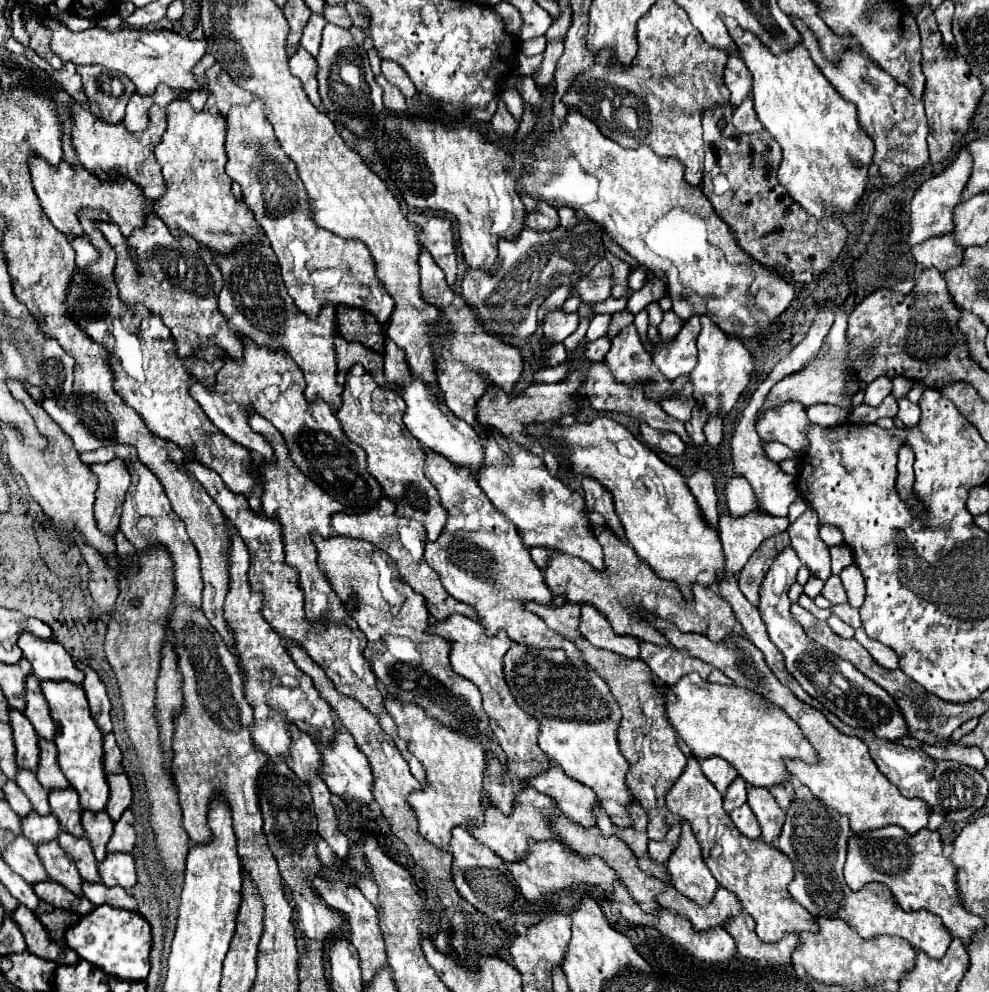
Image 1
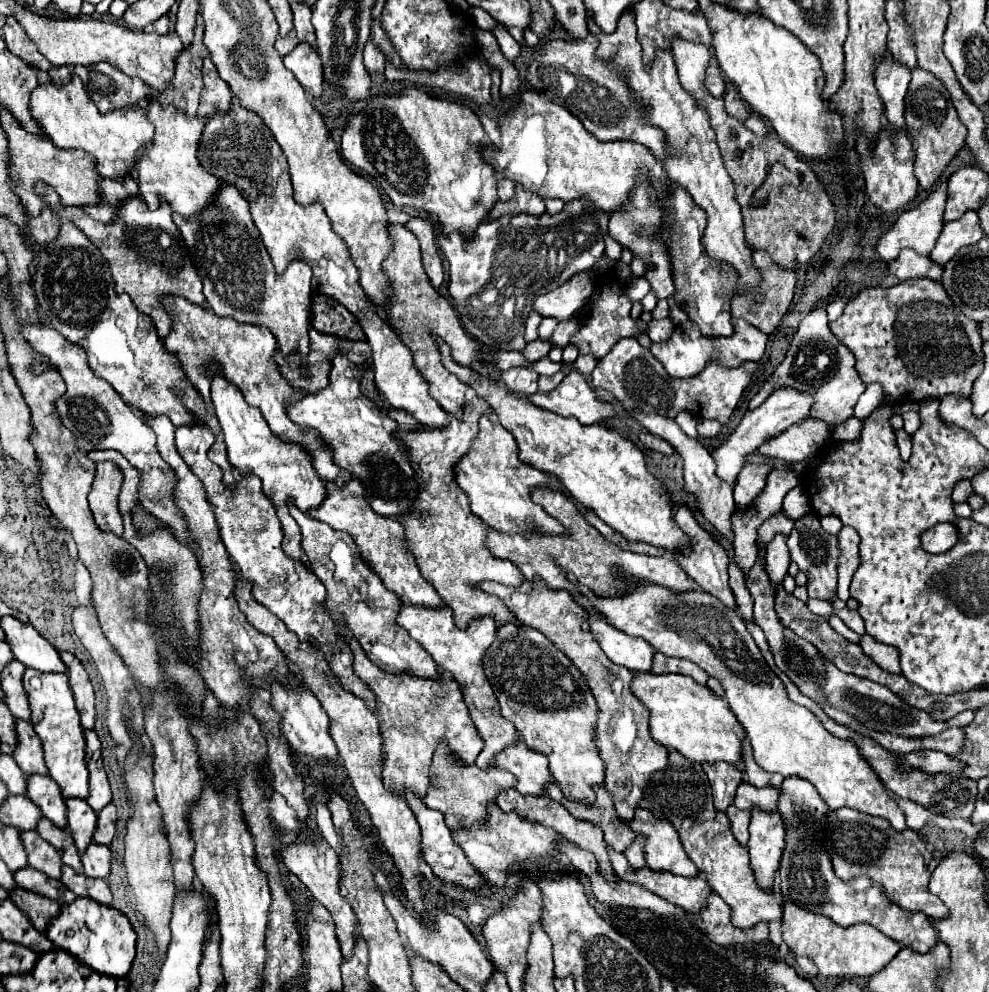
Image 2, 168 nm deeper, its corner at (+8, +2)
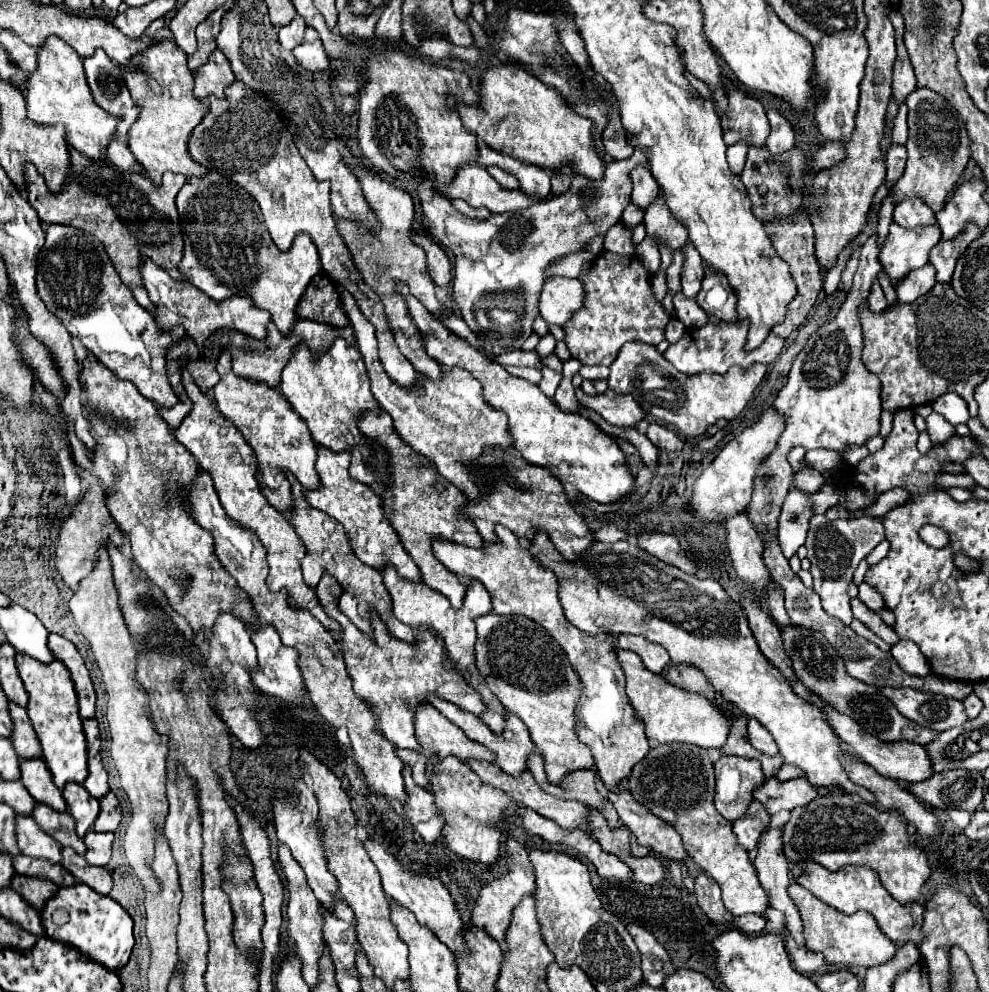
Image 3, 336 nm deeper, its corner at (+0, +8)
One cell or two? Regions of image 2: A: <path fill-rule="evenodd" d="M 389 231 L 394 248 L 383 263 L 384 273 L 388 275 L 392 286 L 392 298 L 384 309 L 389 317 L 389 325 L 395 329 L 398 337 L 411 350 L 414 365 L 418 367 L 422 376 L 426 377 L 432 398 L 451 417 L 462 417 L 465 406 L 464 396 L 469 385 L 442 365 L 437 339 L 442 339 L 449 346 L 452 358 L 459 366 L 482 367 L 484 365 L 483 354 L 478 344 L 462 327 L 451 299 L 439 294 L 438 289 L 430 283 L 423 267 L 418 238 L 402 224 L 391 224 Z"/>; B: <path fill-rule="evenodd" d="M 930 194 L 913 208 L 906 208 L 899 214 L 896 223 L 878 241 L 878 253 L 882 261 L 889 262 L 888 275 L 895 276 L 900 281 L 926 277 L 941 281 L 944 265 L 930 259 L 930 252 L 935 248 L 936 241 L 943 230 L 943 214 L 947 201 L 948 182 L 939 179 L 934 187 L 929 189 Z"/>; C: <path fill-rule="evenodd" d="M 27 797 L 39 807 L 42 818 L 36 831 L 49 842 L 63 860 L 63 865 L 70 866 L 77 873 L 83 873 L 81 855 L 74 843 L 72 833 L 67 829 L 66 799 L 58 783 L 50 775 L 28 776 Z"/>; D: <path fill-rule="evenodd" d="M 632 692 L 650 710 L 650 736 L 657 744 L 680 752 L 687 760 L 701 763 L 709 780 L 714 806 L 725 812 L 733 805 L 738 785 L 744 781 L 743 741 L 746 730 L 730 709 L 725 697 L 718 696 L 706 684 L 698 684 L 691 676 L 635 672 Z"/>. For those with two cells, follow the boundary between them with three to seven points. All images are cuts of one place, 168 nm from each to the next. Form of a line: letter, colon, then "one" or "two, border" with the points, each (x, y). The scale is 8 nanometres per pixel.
A: one
B: two, border (928, 255), (919, 253), (911, 247), (904, 247), (889, 263)
C: two, border (42, 817), (50, 819), (58, 827), (66, 828)
D: two, border (701, 763), (704, 761), (708, 763), (726, 762), (741, 768)

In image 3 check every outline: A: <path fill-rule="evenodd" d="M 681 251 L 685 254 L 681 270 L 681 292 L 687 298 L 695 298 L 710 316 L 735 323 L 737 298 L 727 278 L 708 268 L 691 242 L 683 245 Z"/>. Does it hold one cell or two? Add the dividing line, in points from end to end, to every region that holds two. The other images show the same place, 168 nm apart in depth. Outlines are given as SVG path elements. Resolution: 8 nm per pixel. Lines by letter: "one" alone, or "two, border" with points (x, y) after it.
A: two, border (706, 266), (701, 287), (695, 297)

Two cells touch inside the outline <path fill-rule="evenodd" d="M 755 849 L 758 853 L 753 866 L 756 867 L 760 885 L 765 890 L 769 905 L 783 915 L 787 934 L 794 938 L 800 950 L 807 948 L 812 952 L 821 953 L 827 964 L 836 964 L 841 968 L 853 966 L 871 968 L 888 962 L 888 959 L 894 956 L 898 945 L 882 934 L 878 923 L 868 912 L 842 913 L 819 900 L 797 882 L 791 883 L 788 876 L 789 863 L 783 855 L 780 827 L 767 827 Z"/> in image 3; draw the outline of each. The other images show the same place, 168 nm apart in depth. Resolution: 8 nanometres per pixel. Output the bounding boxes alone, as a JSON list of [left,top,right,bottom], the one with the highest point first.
[[753,827,804,950],[787,881,898,968]]

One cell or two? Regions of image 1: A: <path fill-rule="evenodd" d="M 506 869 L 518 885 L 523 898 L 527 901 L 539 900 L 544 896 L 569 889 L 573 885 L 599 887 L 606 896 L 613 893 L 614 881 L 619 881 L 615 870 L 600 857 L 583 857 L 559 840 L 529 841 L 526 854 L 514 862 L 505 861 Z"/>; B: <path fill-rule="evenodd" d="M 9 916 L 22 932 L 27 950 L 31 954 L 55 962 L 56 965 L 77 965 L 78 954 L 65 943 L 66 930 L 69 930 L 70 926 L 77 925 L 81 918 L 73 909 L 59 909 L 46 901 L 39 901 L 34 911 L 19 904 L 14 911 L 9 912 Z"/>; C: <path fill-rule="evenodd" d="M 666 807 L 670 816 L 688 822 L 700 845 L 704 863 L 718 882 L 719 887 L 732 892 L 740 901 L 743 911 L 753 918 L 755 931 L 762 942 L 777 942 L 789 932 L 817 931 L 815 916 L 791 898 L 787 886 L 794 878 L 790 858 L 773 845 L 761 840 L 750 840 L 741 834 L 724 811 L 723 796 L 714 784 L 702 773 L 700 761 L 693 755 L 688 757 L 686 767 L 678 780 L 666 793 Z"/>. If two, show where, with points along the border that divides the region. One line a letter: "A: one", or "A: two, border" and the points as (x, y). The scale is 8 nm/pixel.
A: one
B: two, border (34, 911), (34, 915), (45, 927), (46, 933), (54, 941), (64, 943)
C: one

